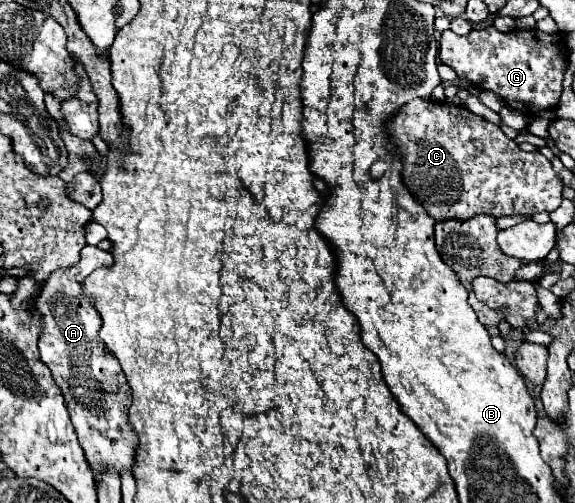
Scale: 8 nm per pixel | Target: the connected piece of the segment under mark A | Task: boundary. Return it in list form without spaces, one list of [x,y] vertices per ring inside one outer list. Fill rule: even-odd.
[[[86,245],[80,253],[80,261],[74,267],[58,269],[52,273],[52,277],[48,277],[48,281],[42,285],[44,289],[40,297],[34,303],[44,315],[44,331],[38,339],[40,357],[50,367],[54,381],[62,389],[80,447],[84,449],[96,481],[100,481],[104,469],[124,473],[124,469],[132,471],[136,465],[136,435],[128,427],[126,417],[126,407],[130,405],[126,377],[116,357],[112,357],[112,353],[108,353],[100,341],[100,315],[90,303],[80,301],[78,297],[82,291],[82,281],[92,271],[112,265],[112,261],[114,257],[110,251]]]

